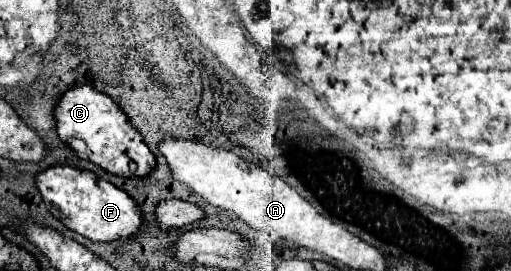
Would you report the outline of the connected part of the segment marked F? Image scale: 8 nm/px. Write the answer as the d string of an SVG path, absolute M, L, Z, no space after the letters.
M53 166L37 176L37 188L43 194L43 202L49 212L59 218L69 230L89 238L91 242L115 242L137 238L143 226L143 212L139 204L123 190L107 180L97 178L93 172Z

